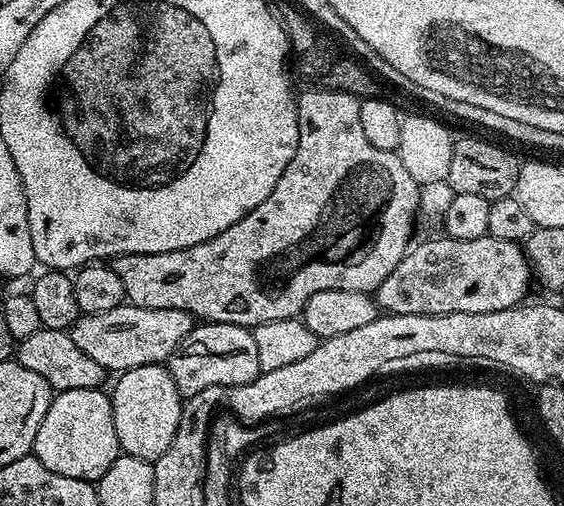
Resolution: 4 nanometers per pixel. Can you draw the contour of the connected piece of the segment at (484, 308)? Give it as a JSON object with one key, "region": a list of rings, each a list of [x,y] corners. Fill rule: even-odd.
{"region":[[[442,235],[440,239],[414,243],[399,266],[383,278],[375,293],[375,303],[382,313],[491,314],[518,307],[528,297],[525,295],[529,283],[532,285],[535,277],[521,244],[503,242],[489,235],[474,240],[453,240]]]}

